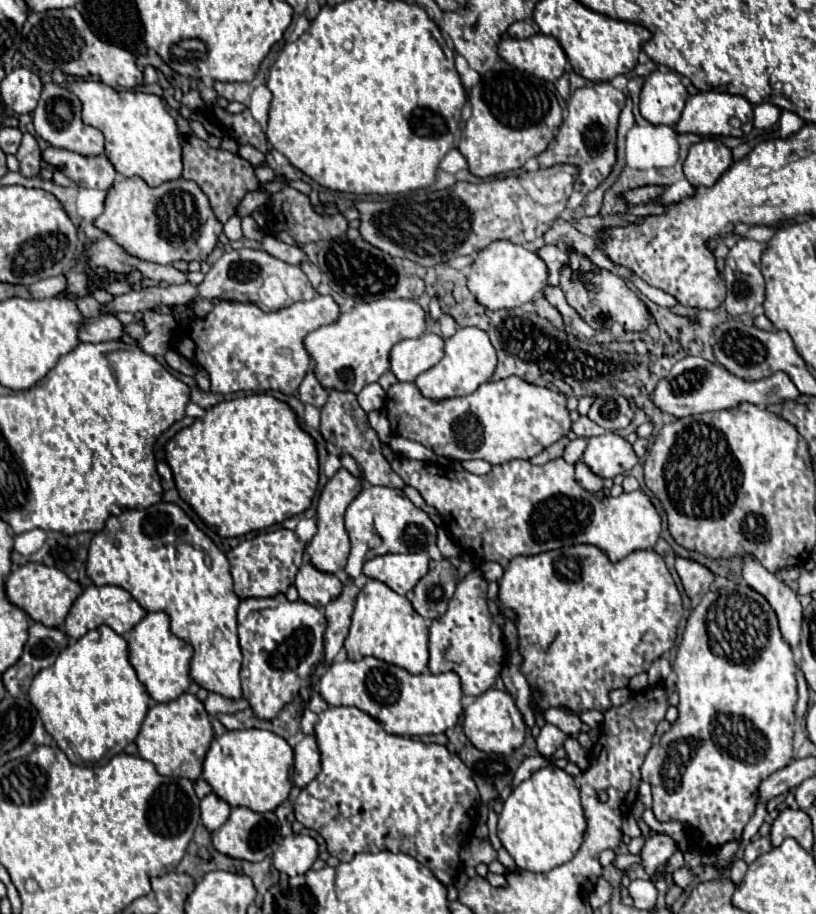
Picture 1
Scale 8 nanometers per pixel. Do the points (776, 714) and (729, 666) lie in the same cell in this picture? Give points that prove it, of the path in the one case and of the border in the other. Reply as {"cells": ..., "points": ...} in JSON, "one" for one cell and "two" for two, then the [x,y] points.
{"cells":"one","points":[[775,700]]}

